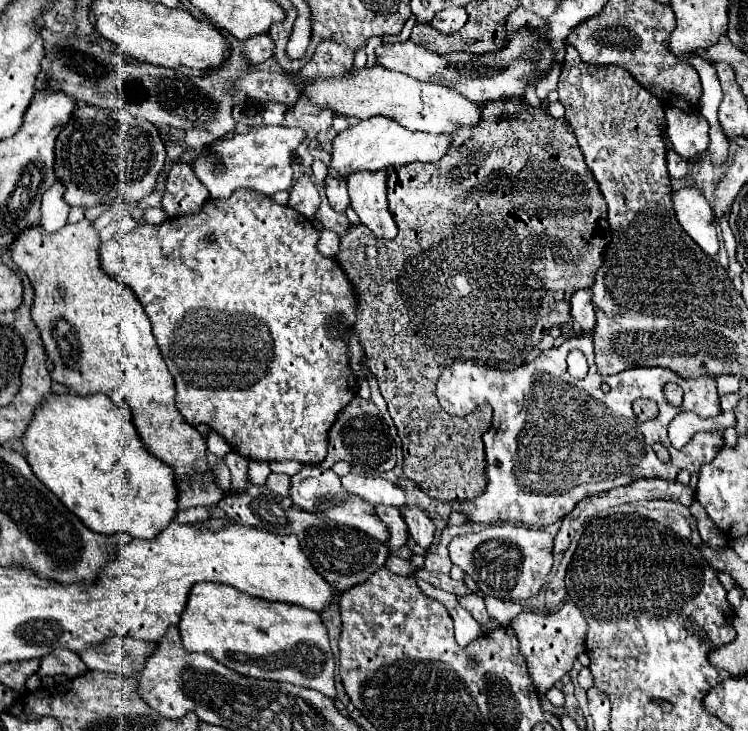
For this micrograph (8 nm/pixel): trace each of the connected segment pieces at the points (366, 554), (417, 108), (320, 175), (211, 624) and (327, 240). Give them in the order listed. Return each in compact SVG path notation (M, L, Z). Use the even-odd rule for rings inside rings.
M235 451L225 455L225 461L231 469L231 487L237 491L237 495L227 495L219 501L219 507L239 525L267 529L275 535L295 535L301 543L303 553L311 561L317 573L337 591L345 591L355 587L357 583L363 583L367 577L371 577L377 569L381 569L389 557L389 547L379 543L377 539L369 537L367 533L335 523L331 519L319 517L315 513L307 513L293 505L289 497L279 497L277 493L269 491L267 487L247 485L247 459L239 457Z
M385 67L359 69L355 73L345 73L343 77L331 77L331 81L313 81L303 87L303 91L315 101L315 105L331 105L337 115L347 119L369 119L375 115L391 117L407 129L421 129L425 133L451 133L457 127L475 127L481 121L481 103L465 99L451 87L419 81L405 73L387 71Z
M315 159L312 163L312 171L315 177L315 183L318 186L325 185L325 177L327 176L327 166L319 159Z
M197 583L179 621L187 651L201 651L221 665L253 679L283 681L317 689L337 699L335 657L331 653L327 627L317 611L301 605L257 599L231 585Z
M323 229L317 249L319 249L323 255L327 255L327 257L335 257L337 251L339 251L339 235L335 235L333 231Z

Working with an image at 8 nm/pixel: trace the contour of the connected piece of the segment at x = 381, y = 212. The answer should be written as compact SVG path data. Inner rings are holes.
M355 171L347 179L349 197L363 225L377 237L393 239L397 225L387 207L387 171Z

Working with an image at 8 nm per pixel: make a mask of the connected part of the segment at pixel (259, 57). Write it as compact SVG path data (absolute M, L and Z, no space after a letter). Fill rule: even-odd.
M261 33L261 35L247 39L243 43L243 47L245 47L245 57L255 65L271 59L273 53L275 53L275 43L267 33Z

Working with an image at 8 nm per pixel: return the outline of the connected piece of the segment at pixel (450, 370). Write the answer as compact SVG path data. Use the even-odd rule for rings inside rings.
M589 335L583 337L569 337L559 347L551 347L547 351L541 351L537 359L531 363L525 363L511 371L499 371L499 369L487 369L485 365L477 365L471 361L455 361L447 365L437 381L437 399L441 407L451 416L466 416L474 410L474 406L491 405L493 407L493 429L483 435L485 441L485 457L487 457L487 477L489 485L483 495L465 501L457 505L457 511L465 513L469 521L473 523L499 523L499 521L511 521L511 523L525 523L531 527L547 527L555 521L563 519L571 509L583 499L591 497L595 493L603 493L621 485L629 485L635 479L651 479L651 477L663 477L675 481L677 473L681 469L699 471L703 463L711 463L715 455L723 449L725 437L723 429L717 431L699 431L691 437L691 441L675 449L669 443L667 437L667 425L669 421L683 409L695 411L701 417L715 417L721 413L719 407L719 395L717 395L717 383L715 377L703 375L697 379L683 379L671 369L665 367L633 367L627 371L621 371L617 375L599 375L593 361L593 339ZM571 349L579 349L589 363L589 373L585 379L573 379L567 373L567 353ZM673 381L683 389L683 403L681 407L669 405L665 399L663 387ZM601 383L609 383L611 391L603 393ZM645 397L645 399L657 399L659 405L659 417L653 421L637 421L635 413L631 409L633 401ZM661 441L671 453L669 463L661 463L653 451L653 443Z

